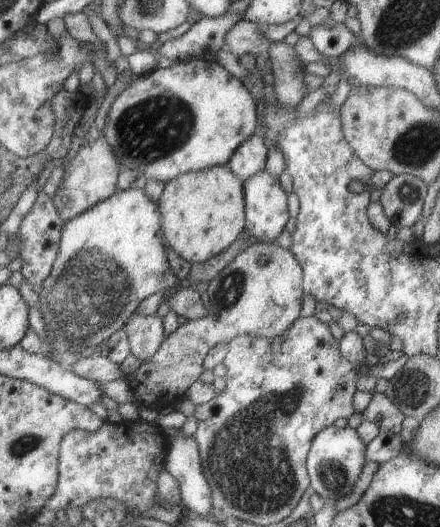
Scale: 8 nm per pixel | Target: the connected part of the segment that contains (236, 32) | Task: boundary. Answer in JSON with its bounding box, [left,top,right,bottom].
[224,18,269,58]

